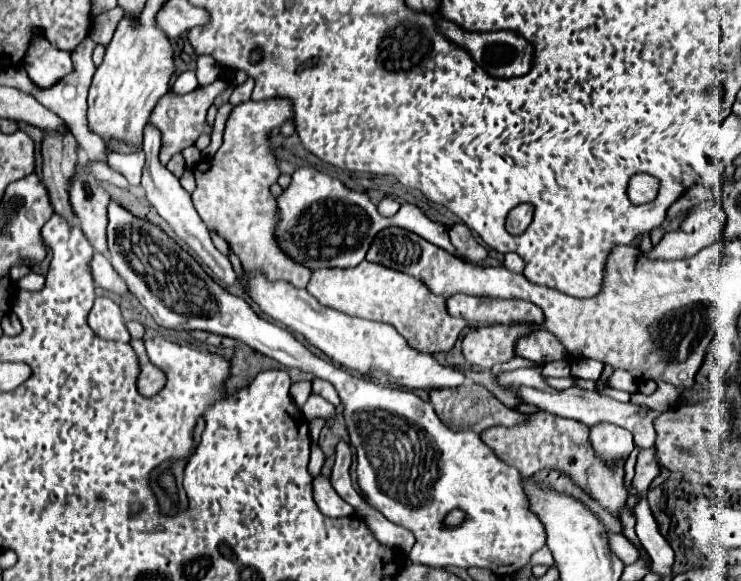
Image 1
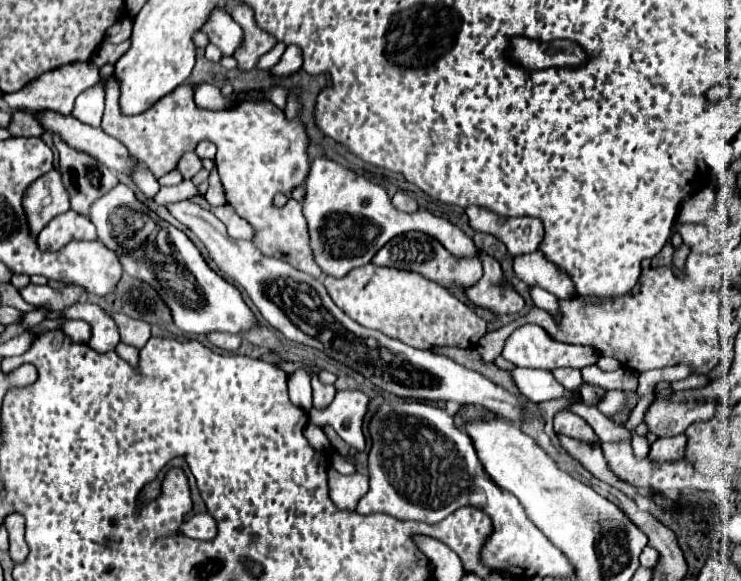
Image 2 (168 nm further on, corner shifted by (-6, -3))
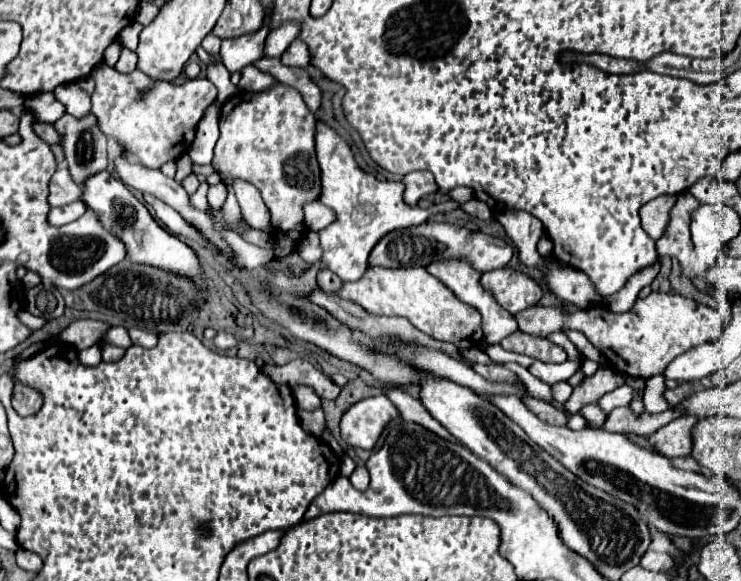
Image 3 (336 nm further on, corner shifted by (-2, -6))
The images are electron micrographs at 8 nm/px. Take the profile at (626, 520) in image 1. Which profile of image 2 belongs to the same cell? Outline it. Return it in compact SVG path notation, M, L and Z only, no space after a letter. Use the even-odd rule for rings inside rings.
M558 434L558 440L560 440L562 448L564 448L566 452L570 452L574 458L578 458L598 480L602 480L602 482L606 482L606 484L612 484L614 488L618 488L620 492L624 492L624 494L626 494L628 498L632 498L632 500L638 500L638 498L640 498L640 494L638 494L638 490L636 490L634 486L622 482L620 478L616 478L616 476L612 474L612 470L610 470L608 464L606 464L606 458L602 456L600 446L590 446L590 444L586 444L586 442L580 442L580 440L562 436L562 434Z

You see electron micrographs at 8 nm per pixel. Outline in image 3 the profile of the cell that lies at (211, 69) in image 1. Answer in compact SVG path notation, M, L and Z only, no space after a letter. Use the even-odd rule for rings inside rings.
M250 65L250 67L246 67L246 69L242 69L242 79L240 79L240 83L238 83L238 87L244 91L262 91L262 89L268 89L268 87L272 87L274 85L274 79L268 75L268 73L264 73L264 71L260 71L258 67L254 67L254 65Z

